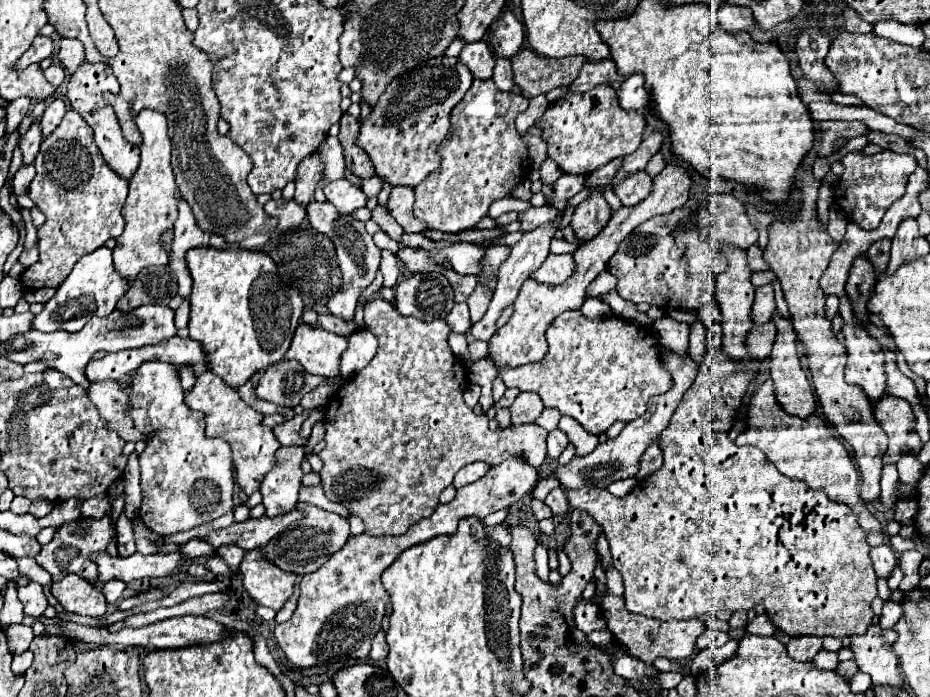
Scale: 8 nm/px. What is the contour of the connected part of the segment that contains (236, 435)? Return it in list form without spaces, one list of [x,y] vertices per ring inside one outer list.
[[[206,371],[196,377],[194,389],[186,395],[186,405],[190,411],[200,411],[206,417],[206,435],[208,437],[220,437],[226,439],[232,447],[232,459],[236,467],[236,481],[240,489],[248,495],[248,507],[260,503],[260,483],[264,475],[274,467],[276,457],[274,453],[280,449],[278,439],[274,437],[270,427],[262,425],[262,413],[256,413],[250,405],[246,405],[238,391],[228,387],[222,377],[214,375],[212,371]]]

